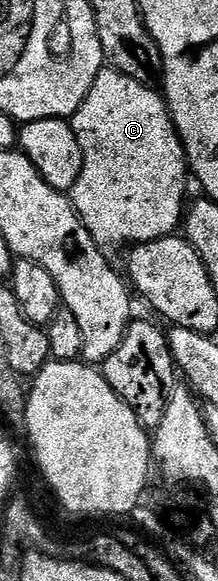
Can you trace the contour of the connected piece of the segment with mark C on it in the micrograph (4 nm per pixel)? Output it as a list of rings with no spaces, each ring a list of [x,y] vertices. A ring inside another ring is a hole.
[[[105,68],[98,72],[86,100],[70,119],[78,148],[82,148],[84,157],[82,168],[70,187],[70,201],[90,236],[102,248],[131,248],[141,242],[153,242],[175,235],[182,226],[188,178],[190,182],[188,157],[184,155],[180,134],[172,123],[172,115],[168,113],[168,103],[154,91],[152,86],[143,86],[122,72]]]

